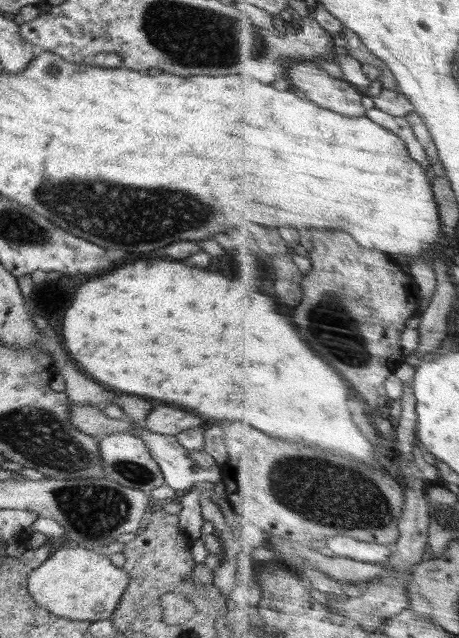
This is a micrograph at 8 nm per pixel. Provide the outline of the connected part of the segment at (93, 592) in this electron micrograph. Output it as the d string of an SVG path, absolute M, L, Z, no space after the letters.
M81 546L58 549L49 559L30 572L27 589L40 607L58 617L74 621L100 621L111 619L113 611L122 599L129 575L114 566L110 557L87 550Z

